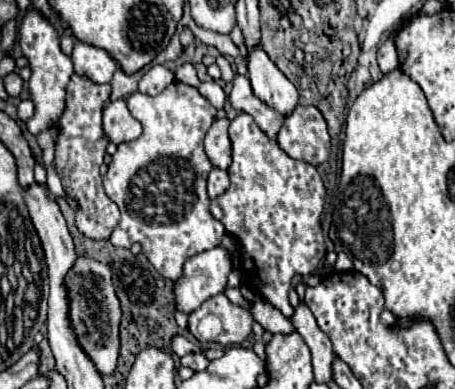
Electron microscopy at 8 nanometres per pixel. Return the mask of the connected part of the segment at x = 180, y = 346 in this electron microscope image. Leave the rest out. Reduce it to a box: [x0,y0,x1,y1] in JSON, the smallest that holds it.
[172,336,202,358]

